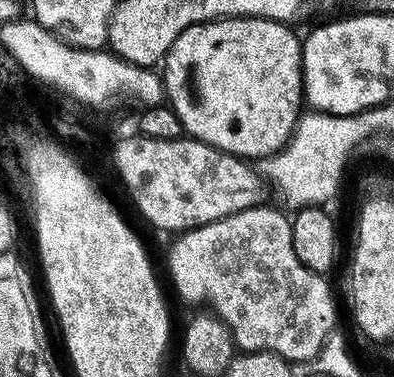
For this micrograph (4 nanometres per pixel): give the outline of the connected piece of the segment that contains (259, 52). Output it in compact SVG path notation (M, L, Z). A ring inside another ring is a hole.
M232 16L226 20L210 20L208 24L194 24L173 42L173 46L167 51L167 55L161 64L161 75L163 78L163 87L165 89L166 103L181 118L184 133L188 137L205 142L222 152L228 152L231 156L248 158L255 160L265 156L271 156L284 148L287 139L291 137L291 131L295 129L296 122L301 115L303 99L303 49L301 47L300 37L294 36L292 29L286 24L278 24L272 20L262 20L252 16Z

